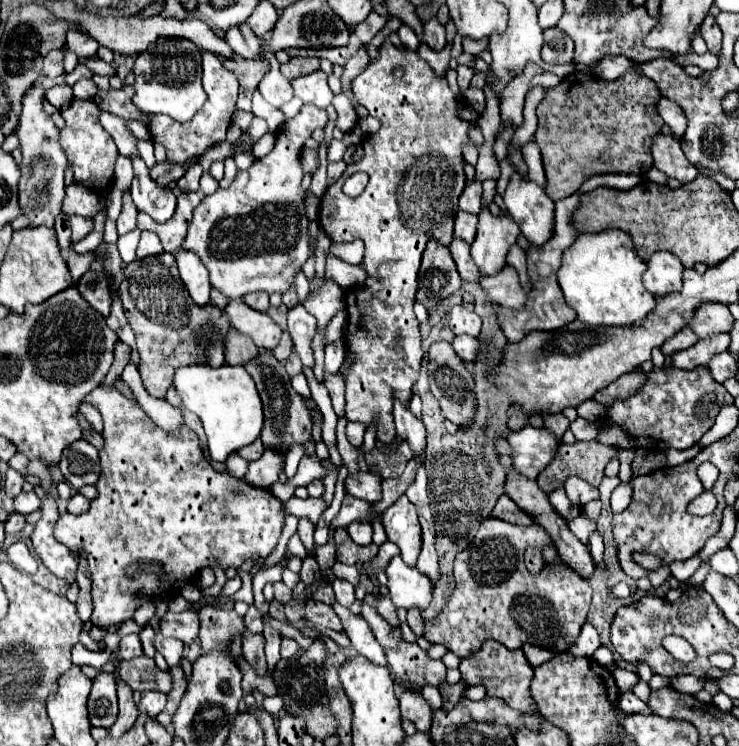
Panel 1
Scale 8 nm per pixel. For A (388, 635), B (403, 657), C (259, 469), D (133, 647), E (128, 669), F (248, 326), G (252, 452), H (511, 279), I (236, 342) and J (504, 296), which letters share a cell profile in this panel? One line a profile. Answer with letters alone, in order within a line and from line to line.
A
B
C
D
E
F
G
H J
I

